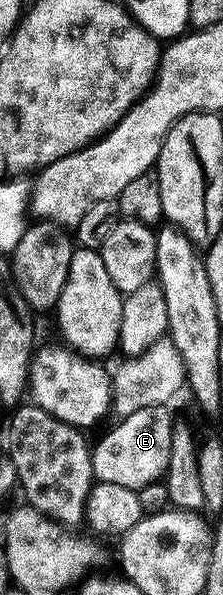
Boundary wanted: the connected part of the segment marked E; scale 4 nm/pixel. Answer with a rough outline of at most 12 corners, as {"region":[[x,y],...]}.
{"region":[[165,406],[123,415],[98,444],[97,482],[137,491],[165,476]]}

